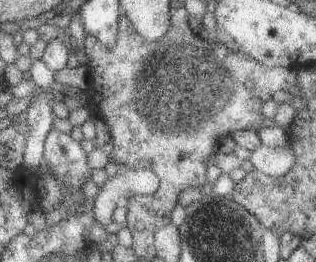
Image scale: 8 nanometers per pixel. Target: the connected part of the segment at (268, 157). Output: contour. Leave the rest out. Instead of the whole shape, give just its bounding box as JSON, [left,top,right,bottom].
[250,145,295,177]

